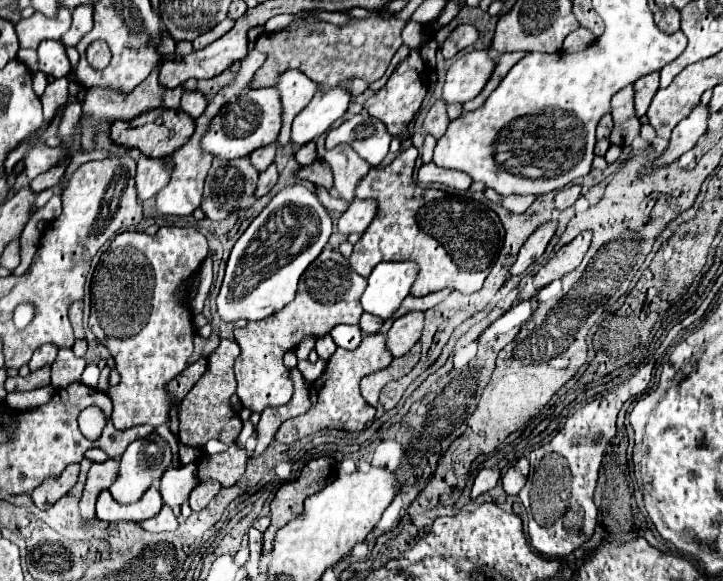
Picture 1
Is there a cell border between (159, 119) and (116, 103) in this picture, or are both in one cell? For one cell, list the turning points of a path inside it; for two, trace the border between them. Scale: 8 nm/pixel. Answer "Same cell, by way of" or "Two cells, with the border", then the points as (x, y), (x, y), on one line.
Two cells, with the border (111, 127), (117, 121), (131, 122), (132, 120), (139, 118), (142, 114), (149, 112), (150, 110), (166, 109), (181, 111)

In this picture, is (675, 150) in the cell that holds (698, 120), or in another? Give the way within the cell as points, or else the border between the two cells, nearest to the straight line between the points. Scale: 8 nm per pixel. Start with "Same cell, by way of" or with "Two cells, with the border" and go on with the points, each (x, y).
Same cell, by way of (687, 135)

